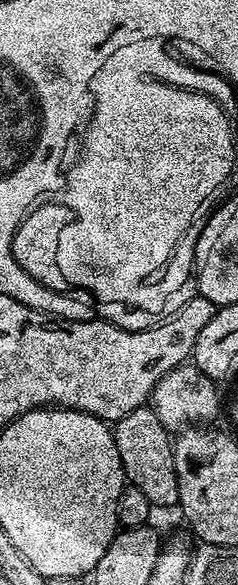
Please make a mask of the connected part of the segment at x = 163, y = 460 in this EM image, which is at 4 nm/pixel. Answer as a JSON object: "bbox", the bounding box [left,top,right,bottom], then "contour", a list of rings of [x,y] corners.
{"bbox":[112,404,179,505],"contour":[[[146,404],[127,412],[127,416],[115,423],[112,431],[128,485],[139,488],[152,505],[177,505],[179,480],[175,476],[174,439],[152,405]]]}

